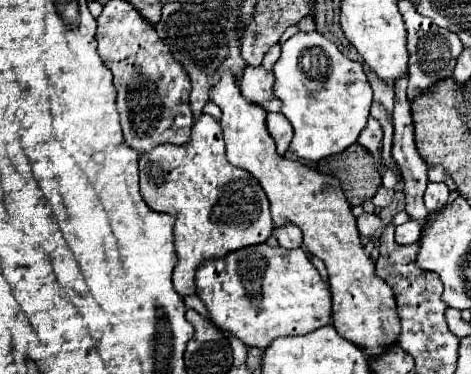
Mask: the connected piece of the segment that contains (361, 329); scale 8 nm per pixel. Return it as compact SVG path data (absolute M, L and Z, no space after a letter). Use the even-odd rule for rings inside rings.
M225 73L219 81L219 85L211 91L211 101L217 103L223 111L221 127L223 127L225 145L227 145L227 159L235 167L245 169L255 179L259 179L261 187L265 189L265 193L269 197L275 227L281 227L285 223L297 225L303 231L303 243L305 243L307 251L311 255L323 259L323 263L329 271L329 287L333 293L333 327L337 329L337 333L341 337L345 337L347 341L365 349L369 357L379 357L385 349L393 347L399 341L401 323L399 323L397 303L395 303L393 289L381 277L375 275L375 261L363 249L363 243L361 243L361 237L359 237L359 231L355 225L355 217L351 213L351 205L347 203L347 199L343 195L339 181L335 183L335 177L331 177L331 175L323 175L311 167L305 167L297 161L291 161L283 155L277 155L275 141L269 135L267 125L265 125L267 113L259 105L245 101L245 97L241 95L239 87L235 85L235 77L231 73Z

